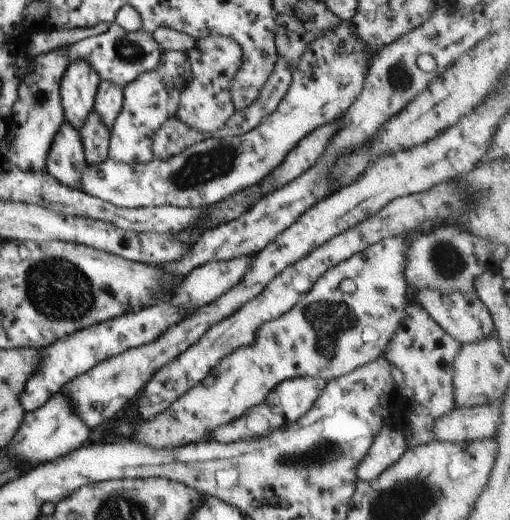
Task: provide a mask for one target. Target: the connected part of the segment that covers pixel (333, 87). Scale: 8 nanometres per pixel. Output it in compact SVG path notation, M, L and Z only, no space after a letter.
M340 20L333 29L321 31L301 53L297 65L290 69L291 79L289 88L277 108L262 124L248 133L227 138L208 138L190 147L185 147L179 154L170 156L165 160L153 159L149 163L125 164L107 159L97 165L86 165L81 174L81 191L101 199L106 203L121 208L154 207L171 205L174 207L206 207L254 186L261 182L275 167L282 163L285 155L295 145L304 139L311 131L327 125L331 121L339 120L339 117L351 106L351 103L359 97L367 70L372 58L371 53L365 51L365 43L357 39L351 31L350 21Z

